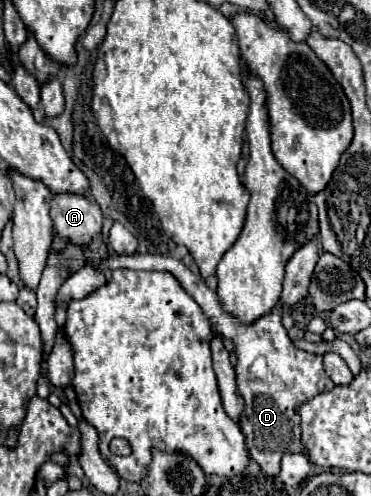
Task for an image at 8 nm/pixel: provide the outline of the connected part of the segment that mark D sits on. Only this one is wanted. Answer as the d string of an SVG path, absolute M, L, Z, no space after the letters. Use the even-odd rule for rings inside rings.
M134 254L134 256L110 256L104 264L104 268L134 268L134 270L166 270L176 276L176 280L182 284L182 288L198 302L198 306L204 310L216 332L220 332L224 338L230 338L234 342L234 350L238 356L236 362L236 382L238 390L244 396L246 408L244 416L240 418L240 428L246 434L246 444L250 450L250 456L260 464L260 468L274 476L280 472L280 458L288 452L302 452L300 444L300 418L296 414L296 406L304 400L314 398L320 392L328 392L334 388L334 382L326 376L321 355L308 354L304 350L298 350L292 346L292 340L286 334L286 328L280 322L280 314L270 312L260 316L256 322L244 324L234 314L228 314L218 294L206 286L202 276L192 274L192 270L172 258L172 256L150 256L150 254Z

